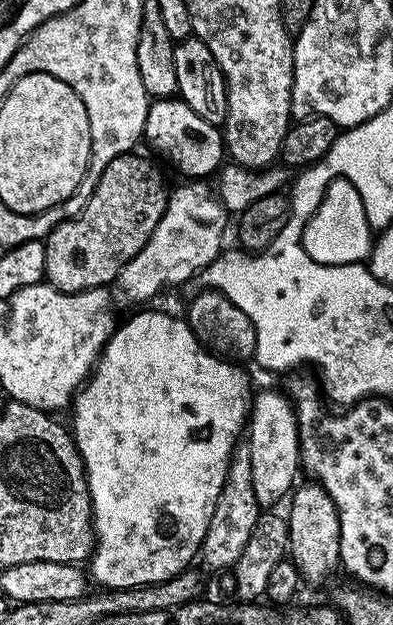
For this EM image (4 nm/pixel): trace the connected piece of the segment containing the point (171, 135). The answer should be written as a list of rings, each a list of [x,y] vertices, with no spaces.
[[[177,95],[151,100],[150,110],[146,116],[146,132],[144,137],[147,142],[150,140],[150,145],[156,152],[170,157],[171,163],[178,169],[191,169],[194,173],[202,173],[205,169],[214,171],[224,161],[223,130],[219,126],[208,123],[208,119],[200,119],[200,115],[196,115],[196,111],[192,111],[192,107],[188,107],[188,103],[184,103],[181,97]]]

